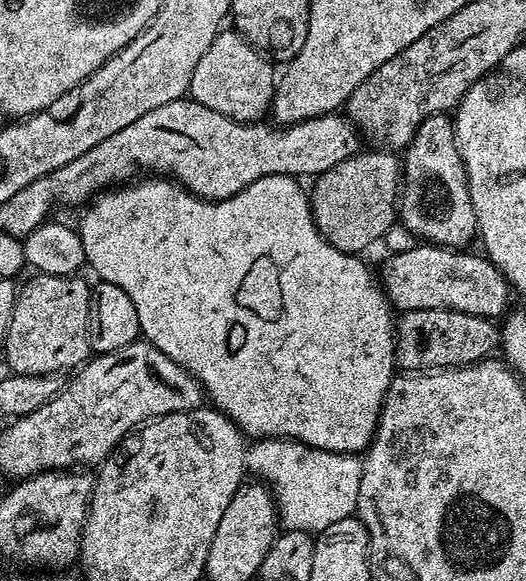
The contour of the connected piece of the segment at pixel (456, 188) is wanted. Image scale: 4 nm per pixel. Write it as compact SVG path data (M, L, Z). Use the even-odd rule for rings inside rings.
M436 113L431 115L428 119L420 125L417 129L417 133L409 141L408 145L403 150L403 184L399 190L399 221L404 225L414 238L420 239L422 242L431 245L443 245L446 247L465 247L469 240L478 236L477 220L475 219L475 211L471 205L471 195L469 194L469 188L467 187L467 175L465 174L465 168L461 162L461 148L457 145L457 136L453 130L452 120L444 113Z

